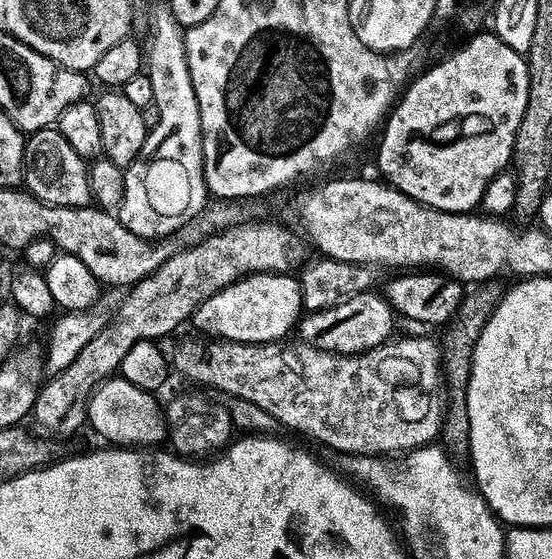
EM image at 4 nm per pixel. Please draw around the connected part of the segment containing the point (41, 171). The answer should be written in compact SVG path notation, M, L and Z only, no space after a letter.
M58 128L42 129L30 134L26 138L27 150L24 153L23 185L26 192L31 193L41 203L52 205L53 207L65 207L66 209L85 209L92 204L91 196L91 170L88 162L83 160L73 147L69 147L69 142L65 140L65 135L61 135Z

